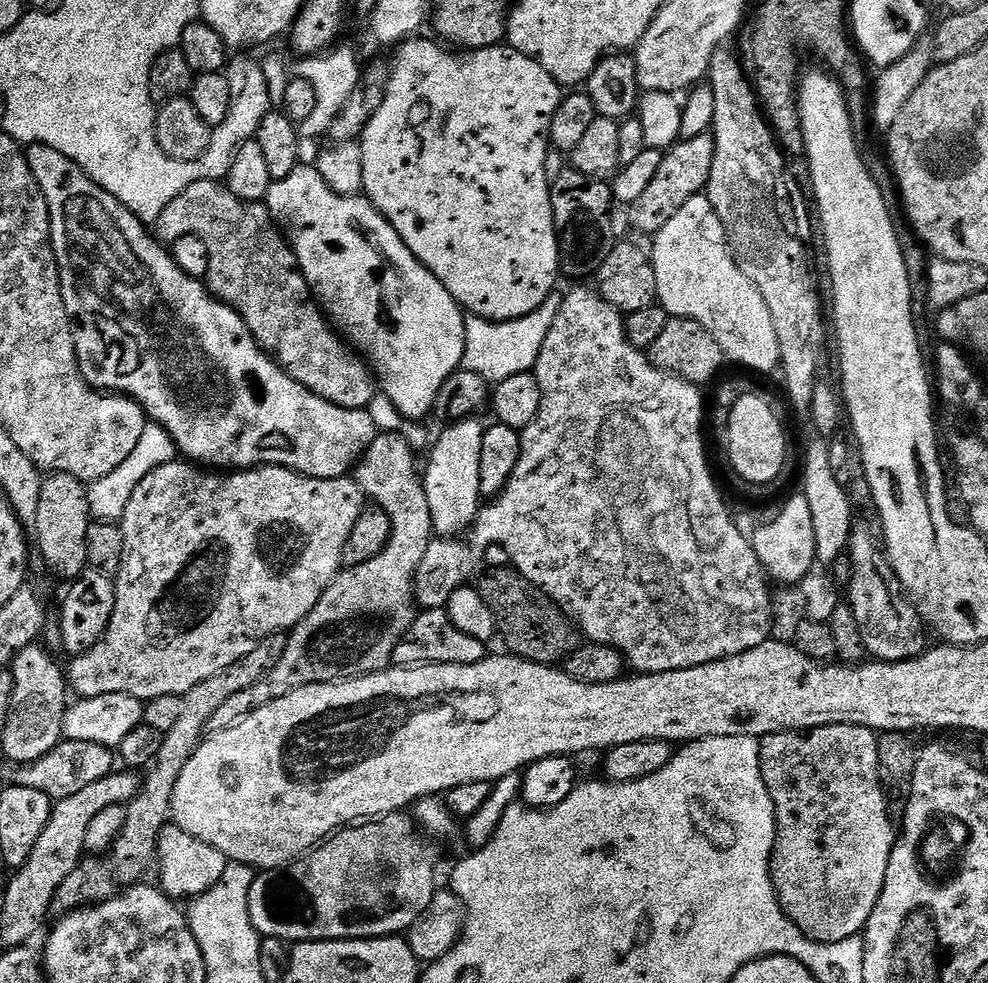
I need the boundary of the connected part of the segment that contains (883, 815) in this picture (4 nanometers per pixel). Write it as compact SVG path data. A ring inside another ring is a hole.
M831 724L809 728L806 732L775 732L760 740L760 769L762 782L766 782L766 790L776 811L776 841L770 858L770 874L776 897L786 918L790 918L790 922L794 922L794 926L798 926L798 930L802 930L802 934L806 934L806 938L810 938L815 944L833 944L848 940L851 936L860 936L868 924L870 914L874 914L874 906L878 906L882 882L886 882L886 866L890 866L890 854L898 835L897 829L892 829L892 820L888 817L890 801L884 794L878 774L877 733L871 728L853 724Z

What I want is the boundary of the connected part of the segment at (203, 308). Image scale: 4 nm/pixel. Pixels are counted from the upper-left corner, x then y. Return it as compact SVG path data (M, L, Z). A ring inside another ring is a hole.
M33 144L27 149L27 153L30 170L38 178L38 184L42 186L42 194L48 199L52 223L52 249L60 267L62 298L66 302L66 310L76 333L76 357L80 363L80 373L91 388L131 396L147 412L149 421L160 424L166 429L176 444L177 453L200 466L211 466L216 470L231 468L243 470L257 466L271 466L288 468L291 472L301 472L303 476L313 476L319 480L348 476L353 471L354 465L378 434L377 426L367 410L360 406L331 404L288 375L261 348L240 313L225 304L223 300L216 299L209 292L207 283L203 279L187 276L178 266L171 251L149 229L149 233L144 229L147 228L145 221L139 220L126 205L118 202L118 198L111 196L105 188L99 188L69 156L45 144Z

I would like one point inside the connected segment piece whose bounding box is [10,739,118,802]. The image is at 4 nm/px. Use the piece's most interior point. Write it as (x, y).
(71, 766)

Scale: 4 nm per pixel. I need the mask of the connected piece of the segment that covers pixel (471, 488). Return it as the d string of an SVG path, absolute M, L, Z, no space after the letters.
M469 418L449 423L448 428L440 437L435 437L431 445L432 457L428 460L428 468L423 469L424 489L426 498L430 502L430 514L432 515L432 527L441 537L456 538L467 533L476 520L482 507L480 494L480 463L482 462L482 438L484 437L485 425L479 424L479 419Z

